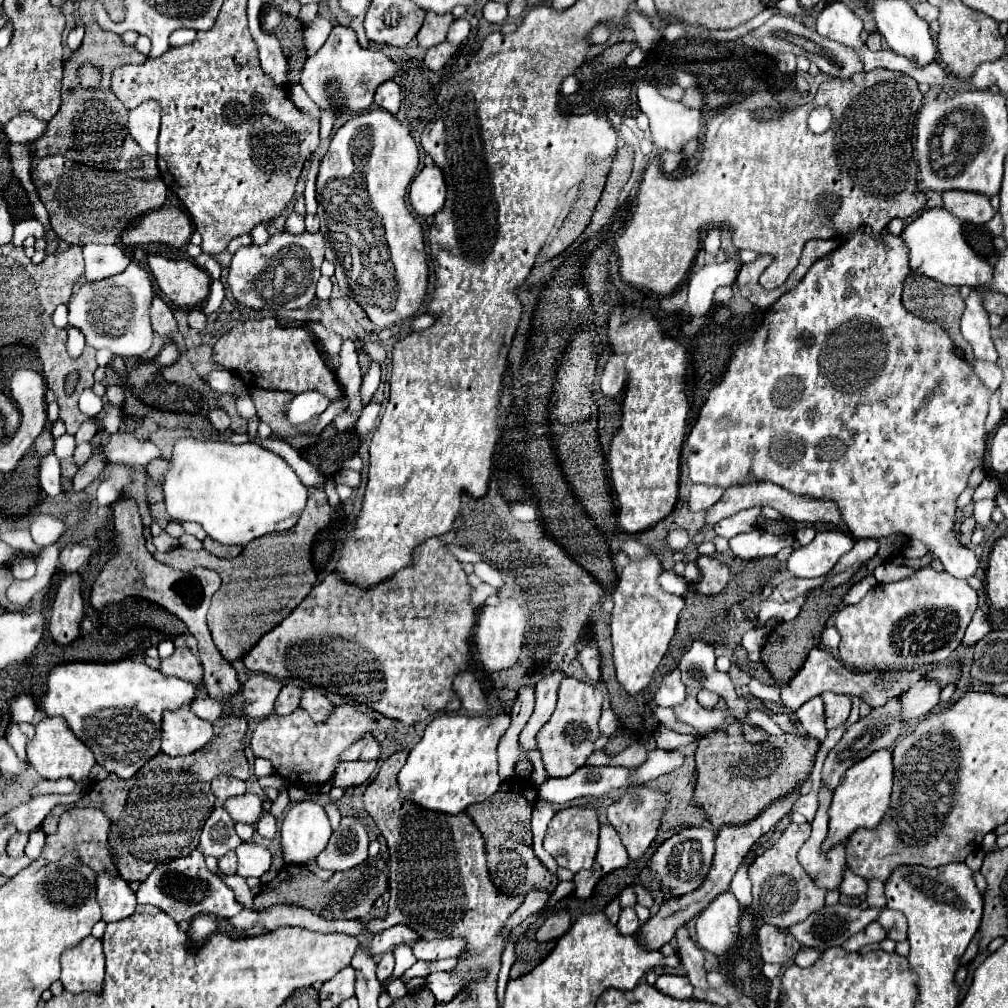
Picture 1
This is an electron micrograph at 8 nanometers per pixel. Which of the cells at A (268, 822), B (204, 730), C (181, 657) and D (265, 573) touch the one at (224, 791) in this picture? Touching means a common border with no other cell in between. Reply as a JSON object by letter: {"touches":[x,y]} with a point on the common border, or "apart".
{"A":"apart","B":"apart","C":"apart","D":"apart"}

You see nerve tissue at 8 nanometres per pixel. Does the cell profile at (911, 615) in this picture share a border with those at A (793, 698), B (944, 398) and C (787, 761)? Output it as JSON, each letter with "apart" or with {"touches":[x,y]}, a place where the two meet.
{"A":{"touches":[883,668]},"B":{"touches":[954,576]},"C":"apart"}

